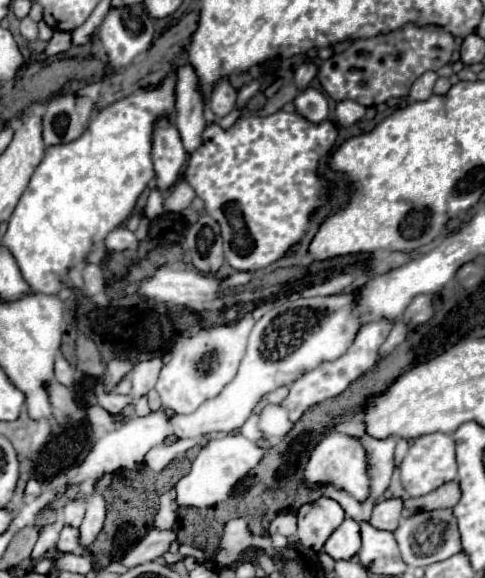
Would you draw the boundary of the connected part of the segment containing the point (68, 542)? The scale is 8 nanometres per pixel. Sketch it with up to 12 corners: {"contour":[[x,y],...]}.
{"contour":[[65,526],[56,547],[82,555],[79,529]]}

